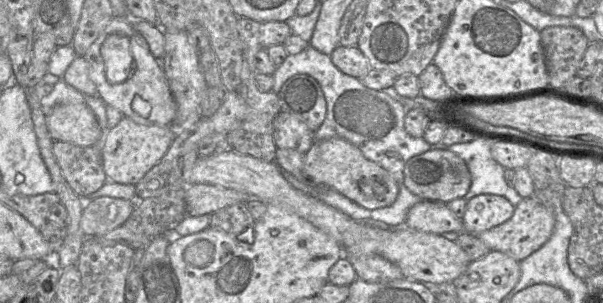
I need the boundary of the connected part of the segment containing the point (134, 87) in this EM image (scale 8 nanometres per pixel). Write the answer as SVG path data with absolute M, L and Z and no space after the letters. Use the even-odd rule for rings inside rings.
M113 17L100 36L89 47L83 57L89 63L89 76L97 88L97 95L106 105L112 105L124 116L129 118L144 118L152 125L169 126L176 116L176 102L171 93L168 80L158 59L149 49L141 46L139 38L143 37L131 25L132 20L125 17ZM109 35L118 35L130 41L131 52L136 63L136 70L132 76L124 82L111 84L106 78L105 63L100 53L103 42L107 41Z

